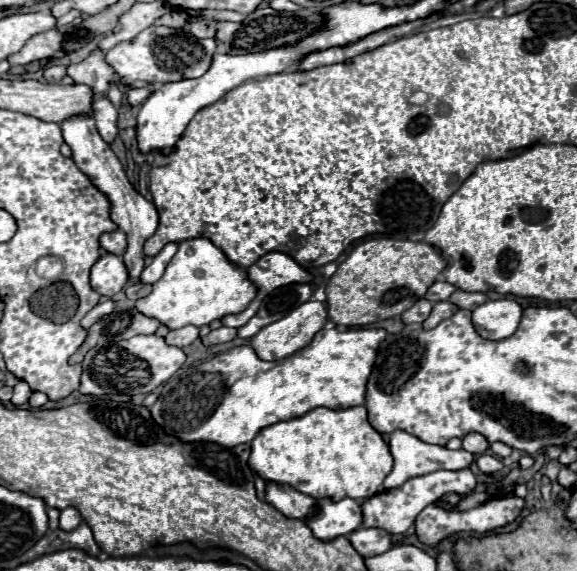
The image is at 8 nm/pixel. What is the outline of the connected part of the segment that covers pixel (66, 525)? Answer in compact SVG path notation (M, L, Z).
M67 507L61 511L61 529L63 531L71 531L77 529L77 525L81 523L81 515L75 507Z

